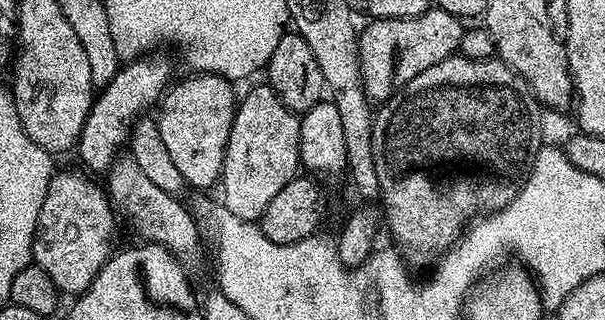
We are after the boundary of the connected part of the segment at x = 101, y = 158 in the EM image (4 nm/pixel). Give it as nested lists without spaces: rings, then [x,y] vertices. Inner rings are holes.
[[[148,54],[138,60],[125,63],[112,76],[112,81],[99,89],[98,95],[92,101],[92,109],[82,126],[78,151],[80,160],[89,173],[107,173],[121,155],[121,150],[127,145],[132,125],[141,115],[149,111],[148,107],[165,95],[170,81],[173,79],[172,66],[164,54]]]

